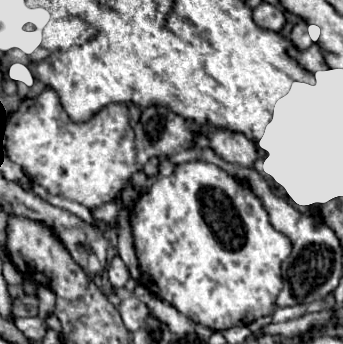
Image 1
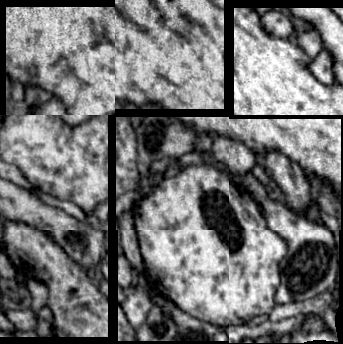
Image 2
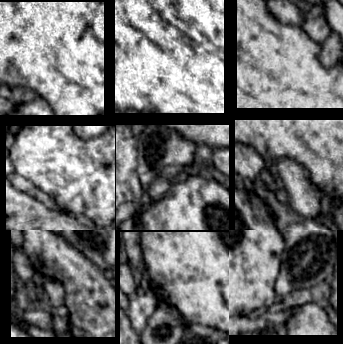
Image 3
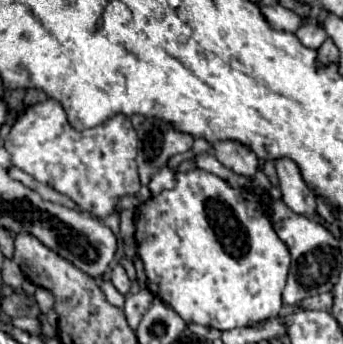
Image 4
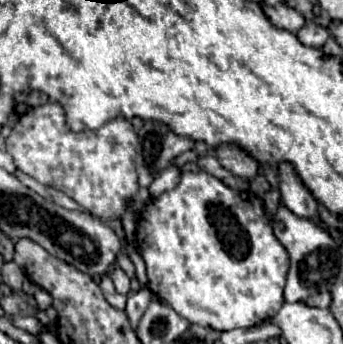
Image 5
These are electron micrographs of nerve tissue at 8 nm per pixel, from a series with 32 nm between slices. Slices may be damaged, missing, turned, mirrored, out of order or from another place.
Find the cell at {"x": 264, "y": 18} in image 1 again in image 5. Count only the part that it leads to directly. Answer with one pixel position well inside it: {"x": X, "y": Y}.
{"x": 284, "y": 18}

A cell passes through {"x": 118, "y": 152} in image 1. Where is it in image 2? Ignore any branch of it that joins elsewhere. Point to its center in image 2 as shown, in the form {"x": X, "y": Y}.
{"x": 84, "y": 164}

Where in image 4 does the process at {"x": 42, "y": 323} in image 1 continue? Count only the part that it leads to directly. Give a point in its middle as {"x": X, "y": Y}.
{"x": 29, "y": 325}

